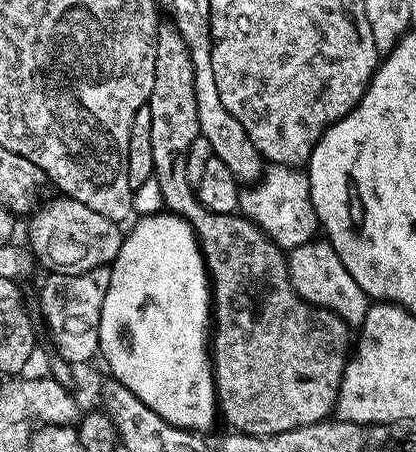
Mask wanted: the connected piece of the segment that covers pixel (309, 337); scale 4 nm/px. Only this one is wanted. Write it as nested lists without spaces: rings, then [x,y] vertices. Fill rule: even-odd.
[[[163,27],[159,30],[159,38],[155,40],[155,70],[153,71],[153,91],[146,103],[146,108],[151,113],[149,123],[149,136],[153,143],[153,167],[155,178],[161,187],[161,199],[163,209],[168,213],[176,213],[184,217],[193,227],[193,231],[199,237],[199,244],[203,246],[203,262],[207,265],[207,272],[211,278],[211,299],[213,302],[213,336],[209,342],[211,364],[215,371],[215,395],[219,399],[219,411],[222,420],[227,420],[232,430],[243,433],[245,436],[271,436],[279,432],[293,431],[294,428],[305,427],[309,424],[317,424],[319,421],[328,420],[335,413],[335,404],[339,402],[339,388],[343,379],[343,372],[349,360],[349,350],[353,345],[353,333],[347,322],[342,321],[336,313],[328,309],[322,309],[316,305],[310,305],[301,295],[297,295],[295,288],[291,286],[291,276],[287,266],[287,253],[279,247],[277,242],[270,237],[259,225],[241,212],[214,213],[209,211],[199,202],[197,189],[189,185],[186,179],[186,161],[189,159],[190,147],[193,141],[201,136],[199,131],[199,115],[197,113],[197,91],[195,90],[195,68],[191,62],[191,53],[187,50],[185,39],[173,27]]]

